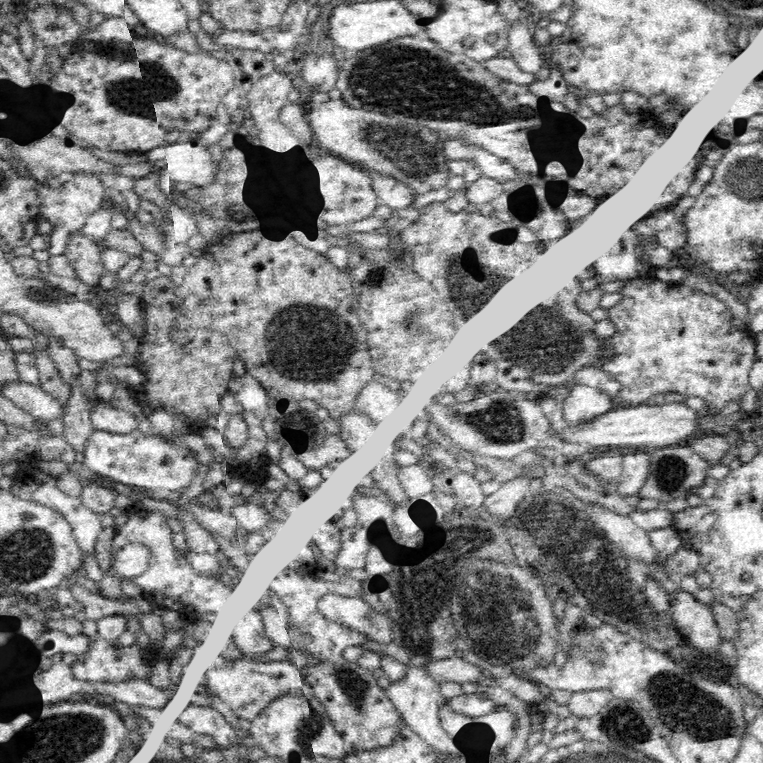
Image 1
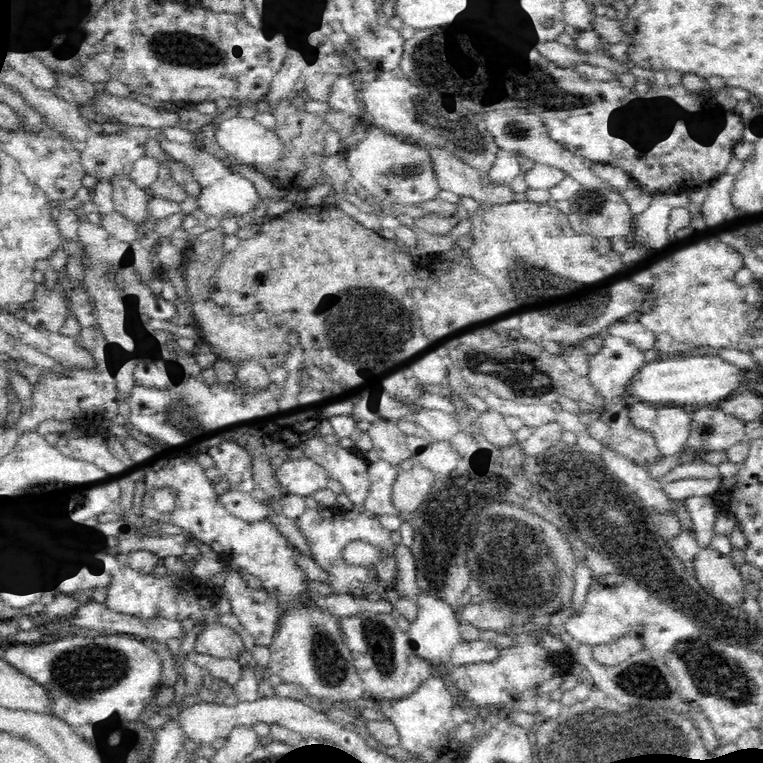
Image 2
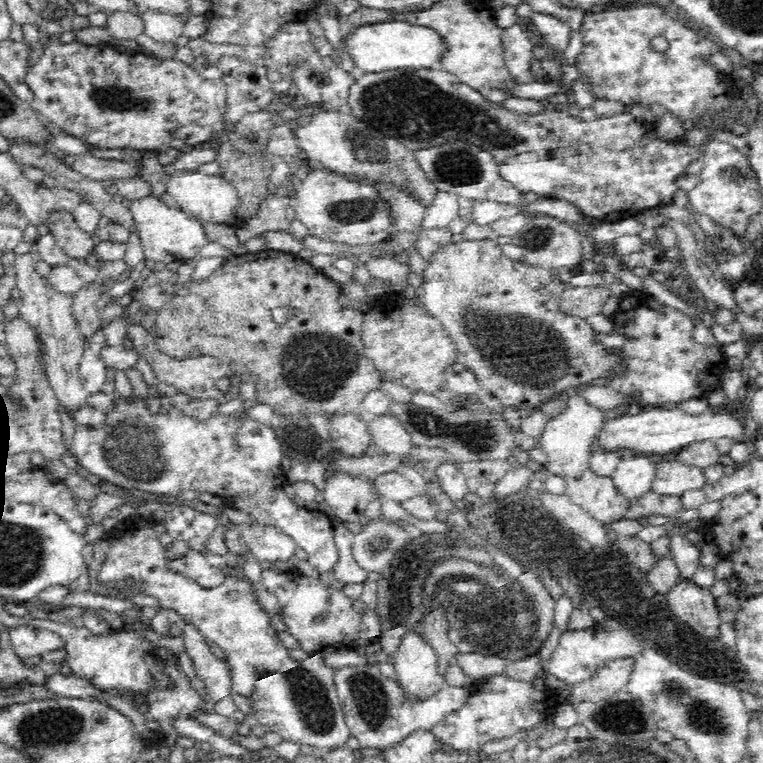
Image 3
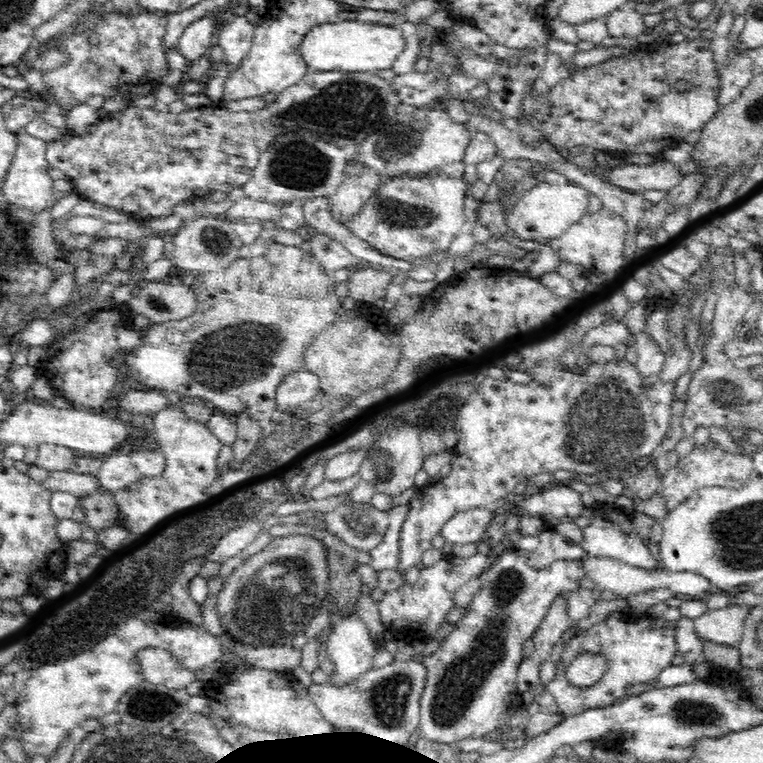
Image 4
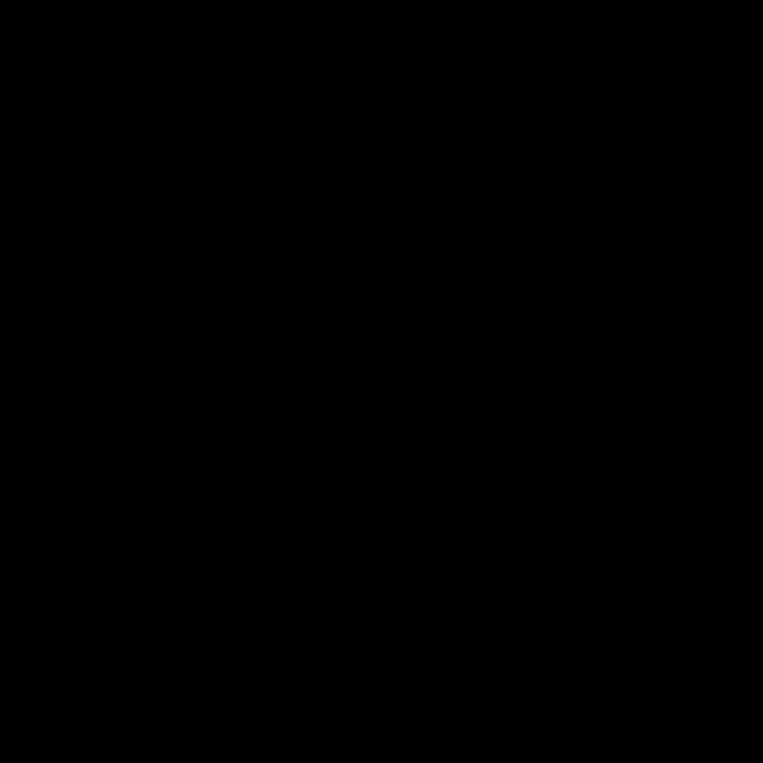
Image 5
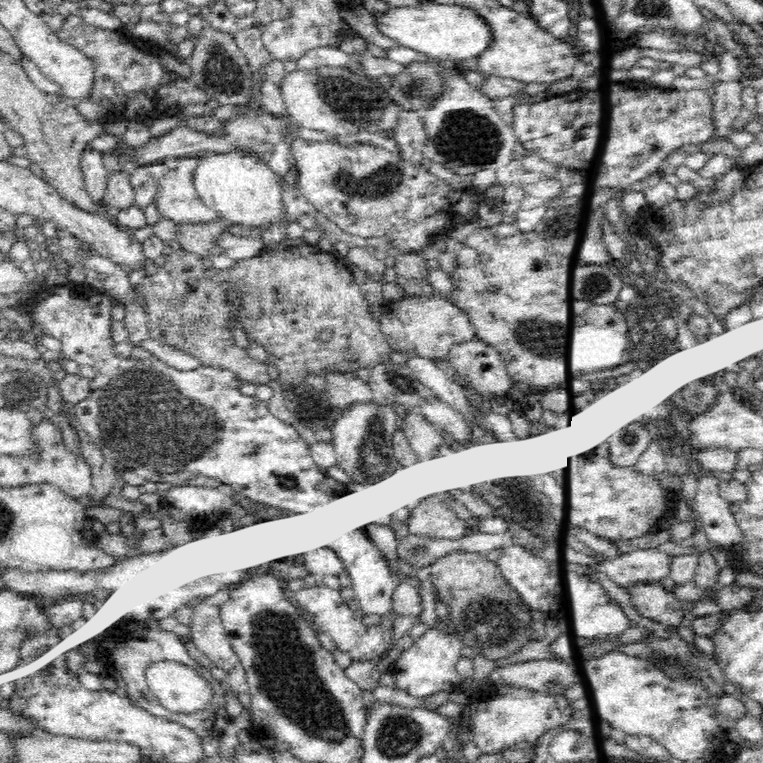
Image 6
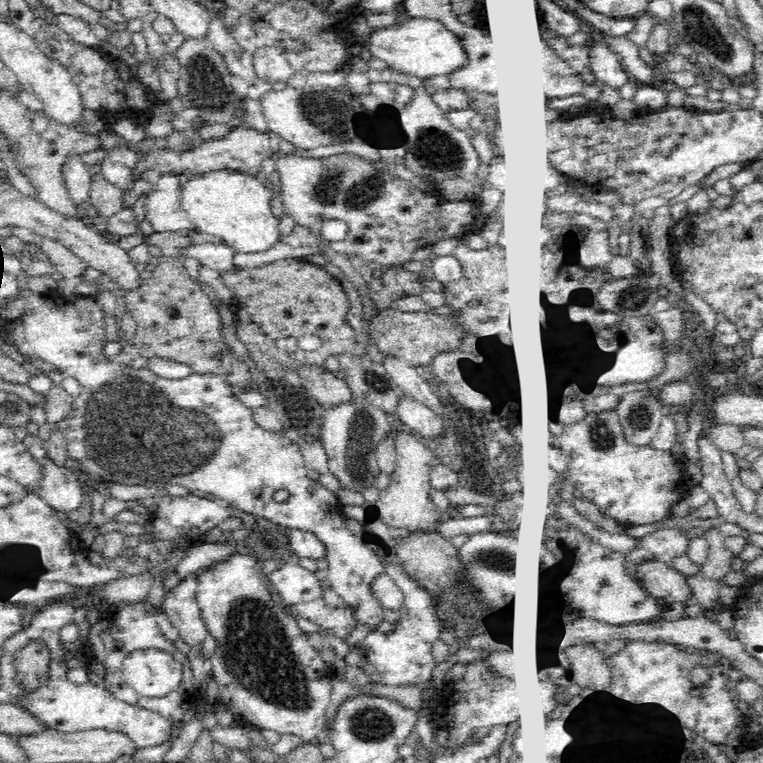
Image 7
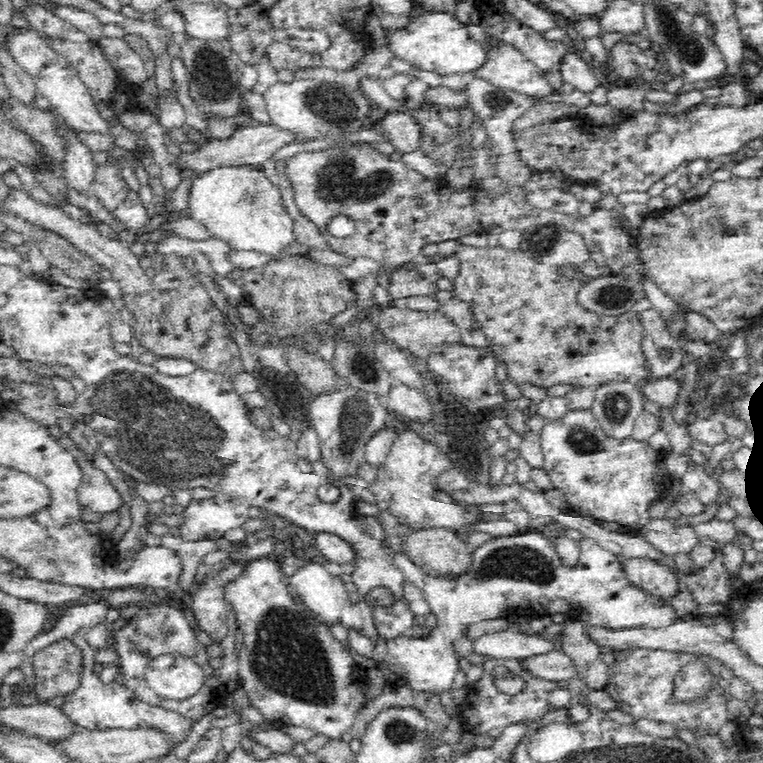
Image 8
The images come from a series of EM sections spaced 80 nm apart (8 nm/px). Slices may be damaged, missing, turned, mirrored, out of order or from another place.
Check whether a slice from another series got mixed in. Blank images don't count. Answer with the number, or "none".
none

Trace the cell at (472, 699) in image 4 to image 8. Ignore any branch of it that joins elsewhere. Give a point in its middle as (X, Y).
(293, 669)

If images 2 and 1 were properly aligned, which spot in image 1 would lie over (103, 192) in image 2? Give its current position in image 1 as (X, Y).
(55, 239)

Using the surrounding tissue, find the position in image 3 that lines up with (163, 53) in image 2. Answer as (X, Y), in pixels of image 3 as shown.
(107, 104)

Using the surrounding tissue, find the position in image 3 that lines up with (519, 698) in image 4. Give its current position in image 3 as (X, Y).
(249, 700)

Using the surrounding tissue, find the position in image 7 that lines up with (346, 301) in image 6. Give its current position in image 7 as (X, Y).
(328, 308)

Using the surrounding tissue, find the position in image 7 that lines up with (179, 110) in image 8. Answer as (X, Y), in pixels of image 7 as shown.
(172, 113)

